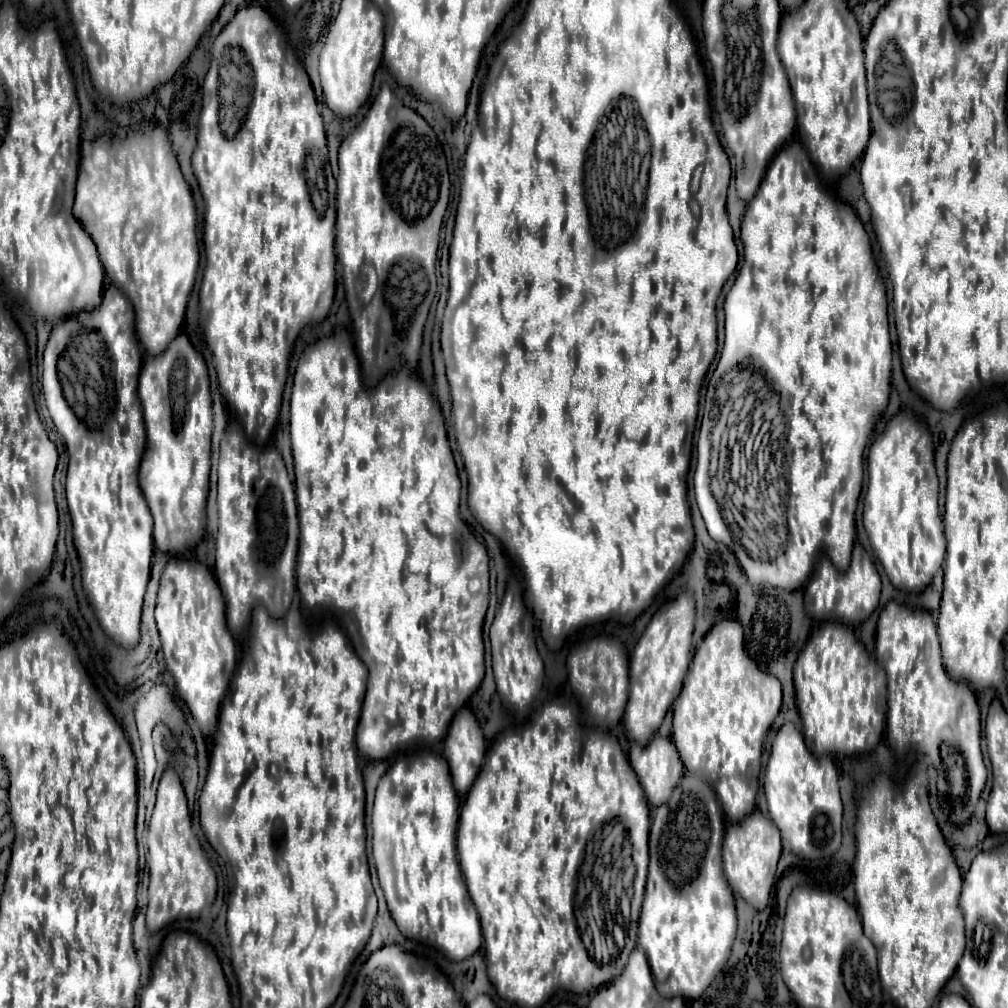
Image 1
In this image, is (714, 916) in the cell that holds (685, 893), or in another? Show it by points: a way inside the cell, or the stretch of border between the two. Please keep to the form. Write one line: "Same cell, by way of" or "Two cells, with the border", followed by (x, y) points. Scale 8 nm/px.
Same cell, by way of (697, 906)

